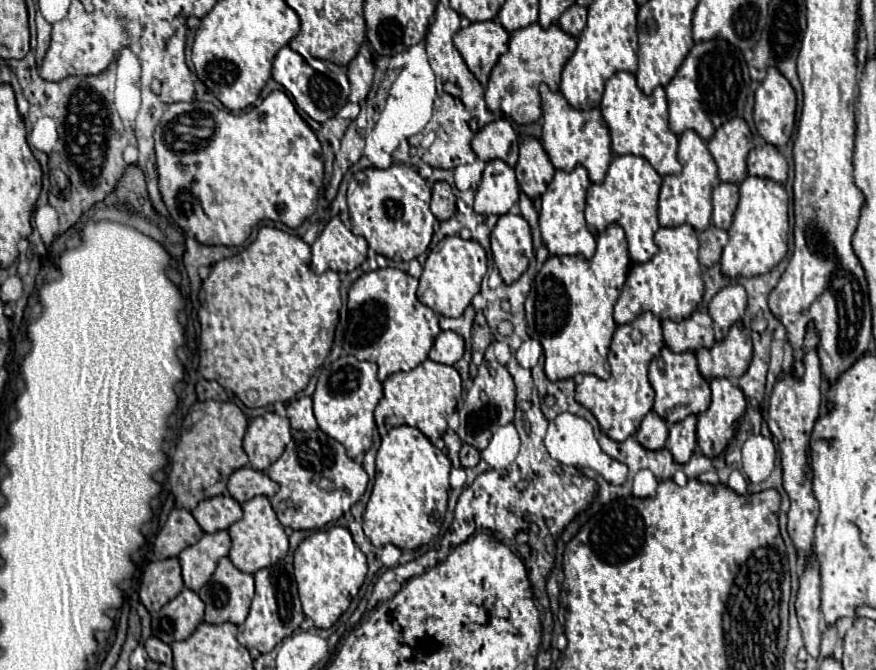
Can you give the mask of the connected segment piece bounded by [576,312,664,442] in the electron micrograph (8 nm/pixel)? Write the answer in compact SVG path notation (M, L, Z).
M644 312L636 320L616 328L608 352L612 370L610 378L600 380L592 374L586 374L576 386L576 400L596 416L602 432L606 432L612 440L624 442L626 438L630 438L640 428L642 418L652 410L654 390L648 380L648 364L658 356L662 346L664 340L660 320L652 312Z

